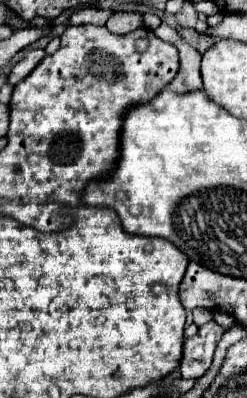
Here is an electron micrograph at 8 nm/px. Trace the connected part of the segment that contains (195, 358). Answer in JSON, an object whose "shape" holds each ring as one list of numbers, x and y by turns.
{"shape":[[212,320,208,324,200,326,200,330,198,330,198,334,194,338,184,342,184,360,180,362,182,378,196,380,210,368,214,348,220,342,224,332,226,330,220,328,220,324,216,324]]}

